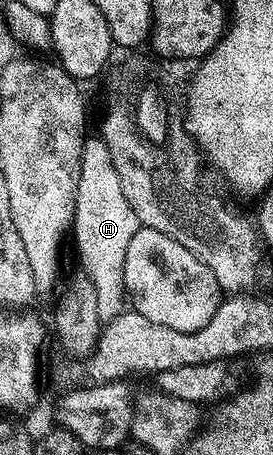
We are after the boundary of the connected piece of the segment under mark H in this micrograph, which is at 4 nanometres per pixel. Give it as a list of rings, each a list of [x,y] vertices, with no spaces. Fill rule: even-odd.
[[[87,137],[82,150],[72,243],[74,239],[78,259],[82,262],[81,274],[87,275],[96,289],[96,313],[103,325],[116,321],[128,310],[124,256],[139,226],[132,205],[128,205],[128,197],[124,197],[124,189],[120,189],[120,173],[116,173],[116,165],[112,165],[108,145],[104,145],[101,137]]]

